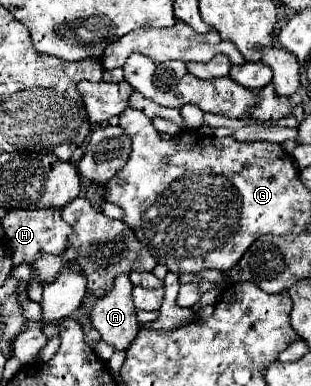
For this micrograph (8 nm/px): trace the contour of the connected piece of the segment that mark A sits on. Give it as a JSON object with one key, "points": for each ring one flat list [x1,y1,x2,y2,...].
{"points":[[128,274,116,276,112,288,104,296,94,298,94,296,86,294,80,308,90,316,92,324,100,332,102,340,112,344,116,350,126,350,140,330,140,324,136,320,136,306,134,306,134,298,132,298,132,282,130,282]]}

